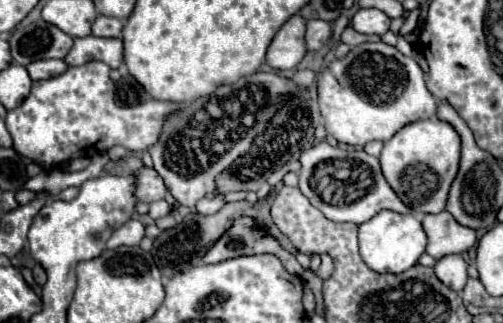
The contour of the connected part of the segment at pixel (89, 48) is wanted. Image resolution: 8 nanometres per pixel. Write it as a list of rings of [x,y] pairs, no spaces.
[[[94,35],[76,39],[64,61],[68,65],[82,65],[94,59],[106,63],[110,69],[118,69],[122,65],[122,39],[102,39]]]

